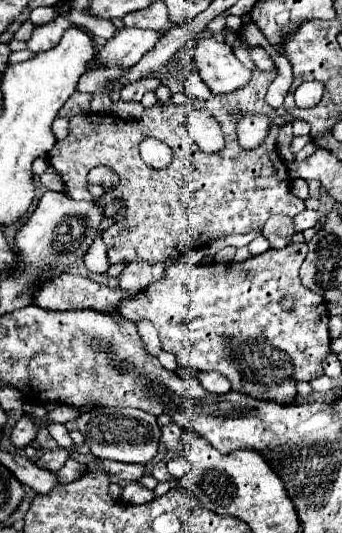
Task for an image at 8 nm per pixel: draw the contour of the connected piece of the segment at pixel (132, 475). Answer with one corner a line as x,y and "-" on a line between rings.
102,461
104,471
124,479
124,481
140,481
146,475
146,467
144,465
128,465
128,463
116,463
116,461

